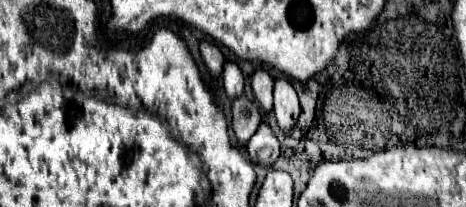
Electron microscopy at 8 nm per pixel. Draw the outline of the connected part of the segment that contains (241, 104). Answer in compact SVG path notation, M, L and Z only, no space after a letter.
M244 94L232 102L232 130L240 144L246 144L262 122L260 108Z

